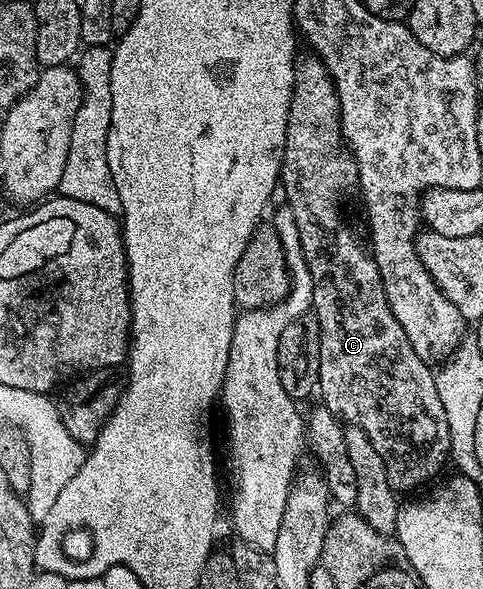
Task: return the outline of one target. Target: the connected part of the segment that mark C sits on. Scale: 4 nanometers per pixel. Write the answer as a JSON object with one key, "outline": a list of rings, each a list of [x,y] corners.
{"outline":[[[313,54],[295,59],[293,92],[289,104],[285,152],[282,155],[279,183],[284,190],[285,203],[292,210],[296,222],[299,251],[314,283],[312,315],[320,326],[320,370],[317,391],[322,392],[321,403],[347,425],[364,430],[376,446],[376,454],[384,462],[388,486],[396,494],[413,493],[421,484],[429,485],[434,475],[448,464],[450,427],[444,402],[440,402],[438,382],[431,365],[418,357],[404,334],[404,326],[396,322],[380,270],[365,241],[346,222],[340,202],[350,191],[358,188],[359,168],[345,145],[342,134],[339,98],[334,81],[322,60]]]}

